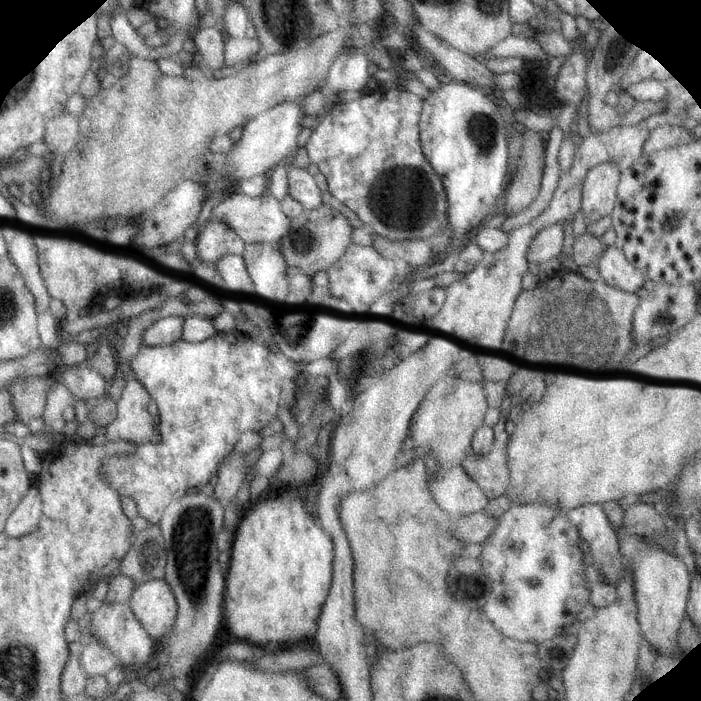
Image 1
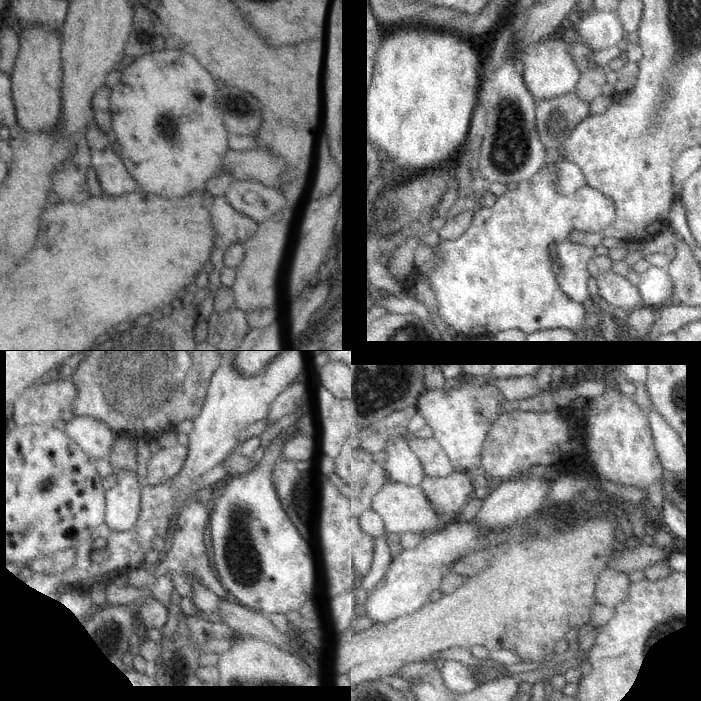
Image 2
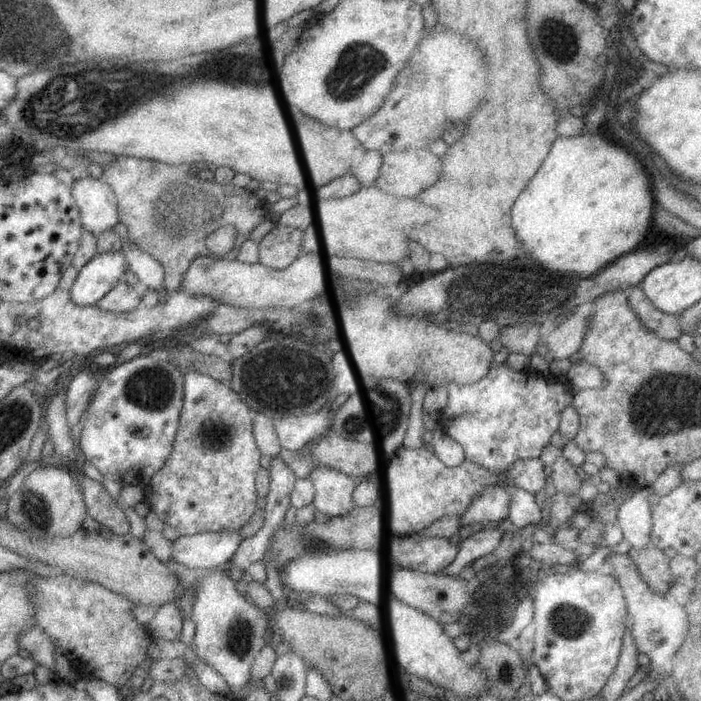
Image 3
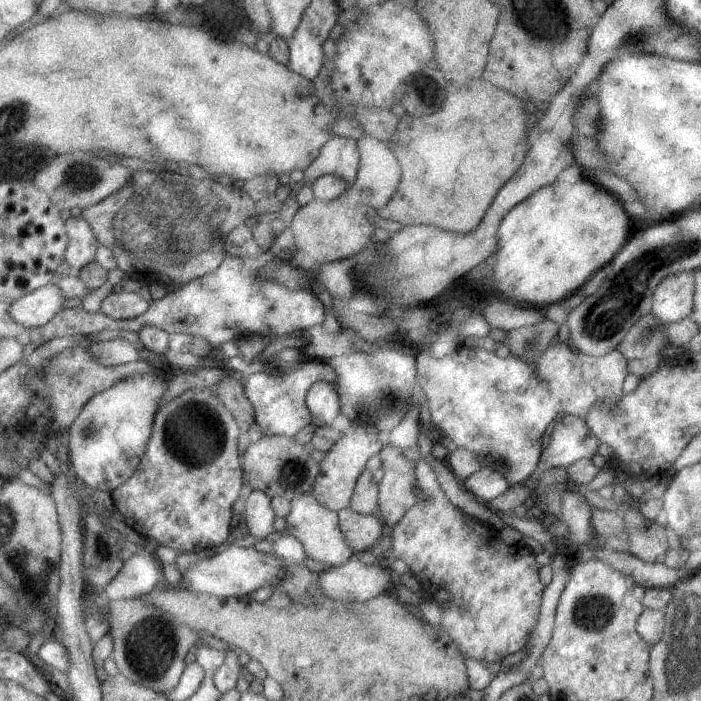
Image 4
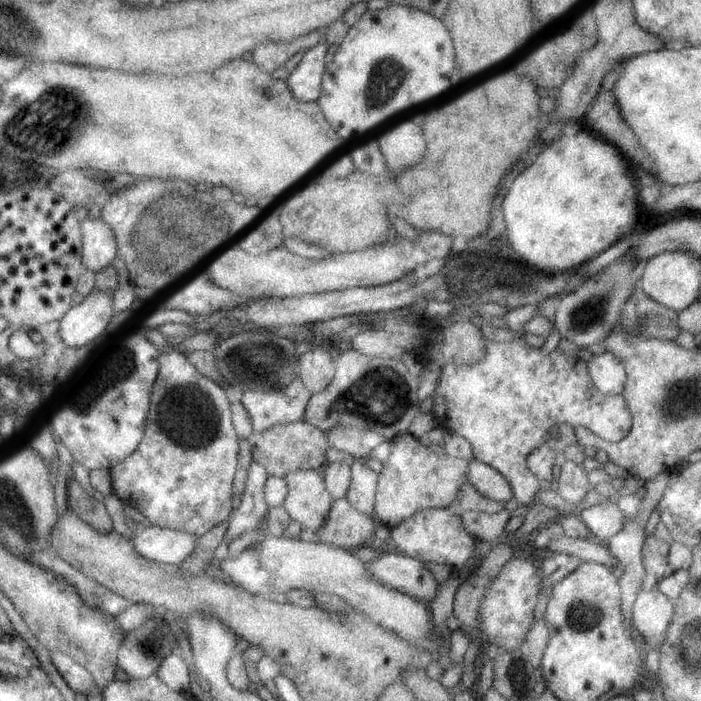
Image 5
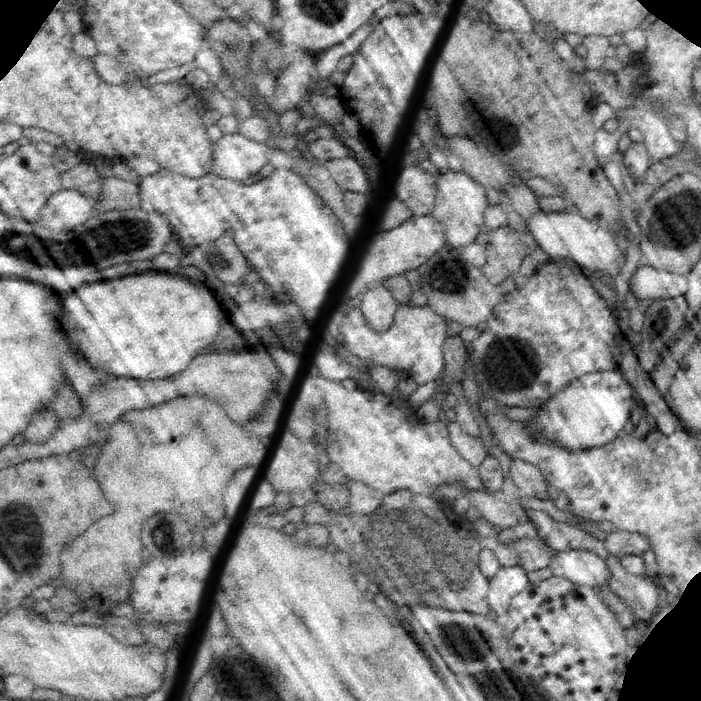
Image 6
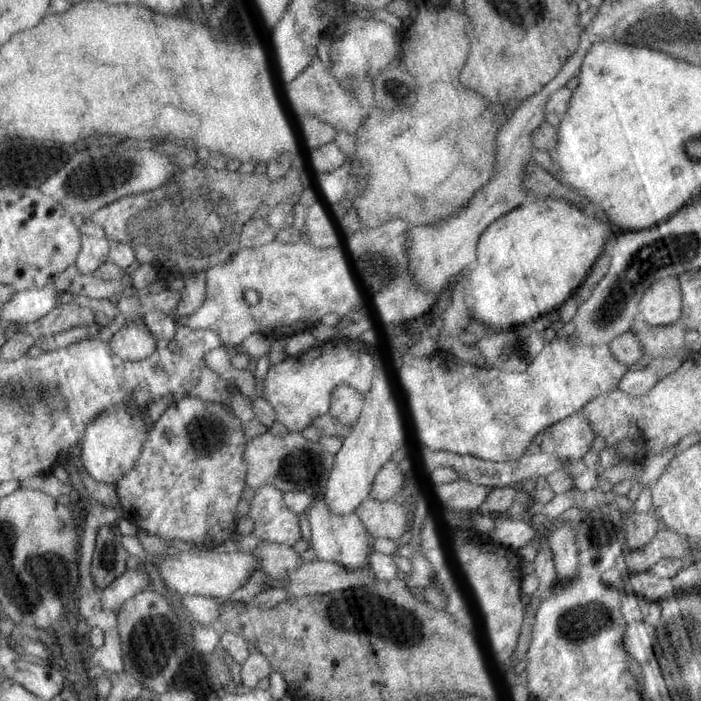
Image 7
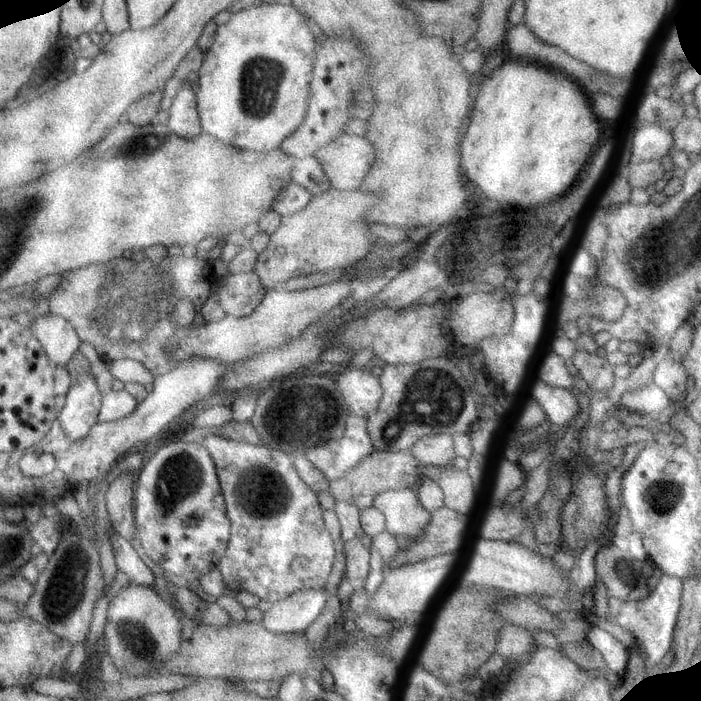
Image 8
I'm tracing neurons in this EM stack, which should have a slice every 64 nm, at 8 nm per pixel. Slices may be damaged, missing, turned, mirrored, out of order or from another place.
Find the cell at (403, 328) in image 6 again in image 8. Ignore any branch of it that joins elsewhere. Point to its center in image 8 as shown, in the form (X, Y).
(335, 459)

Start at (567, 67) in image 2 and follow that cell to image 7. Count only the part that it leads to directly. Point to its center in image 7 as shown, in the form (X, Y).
(661, 305)

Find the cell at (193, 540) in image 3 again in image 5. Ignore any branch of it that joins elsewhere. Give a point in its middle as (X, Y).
(161, 545)

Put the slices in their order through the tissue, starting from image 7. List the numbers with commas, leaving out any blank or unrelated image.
7, 6, 4, 1, 2, 5, 8, 3

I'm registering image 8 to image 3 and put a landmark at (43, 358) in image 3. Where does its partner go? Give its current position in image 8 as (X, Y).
(73, 489)

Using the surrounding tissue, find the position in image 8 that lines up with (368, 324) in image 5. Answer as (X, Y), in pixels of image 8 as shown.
(383, 333)

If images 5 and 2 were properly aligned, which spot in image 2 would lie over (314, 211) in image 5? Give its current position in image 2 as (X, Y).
(258, 278)

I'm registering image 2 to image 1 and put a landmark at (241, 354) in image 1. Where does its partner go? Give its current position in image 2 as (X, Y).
(464, 317)

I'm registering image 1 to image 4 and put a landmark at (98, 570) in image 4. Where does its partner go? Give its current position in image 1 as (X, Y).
(381, 31)

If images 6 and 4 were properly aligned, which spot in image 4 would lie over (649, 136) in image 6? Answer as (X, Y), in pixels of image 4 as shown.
(220, 700)

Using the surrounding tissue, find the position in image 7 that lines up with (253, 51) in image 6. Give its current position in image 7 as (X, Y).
(612, 539)

